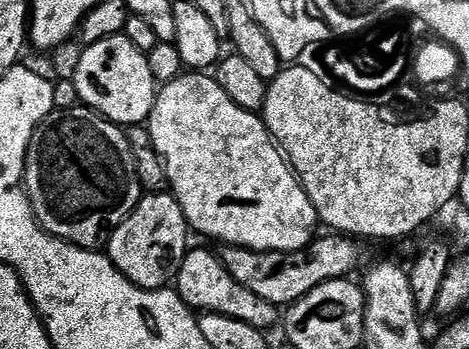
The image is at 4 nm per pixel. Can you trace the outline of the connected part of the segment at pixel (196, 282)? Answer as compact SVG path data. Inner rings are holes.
M190 247L183 258L183 266L177 272L175 290L190 308L198 313L214 312L227 318L239 318L239 322L247 322L262 330L278 327L278 305L267 302L267 298L259 298L259 294L251 294L247 286L232 276L223 266L220 255L216 251L208 252L205 248ZM278 312L278 316L277 316Z

